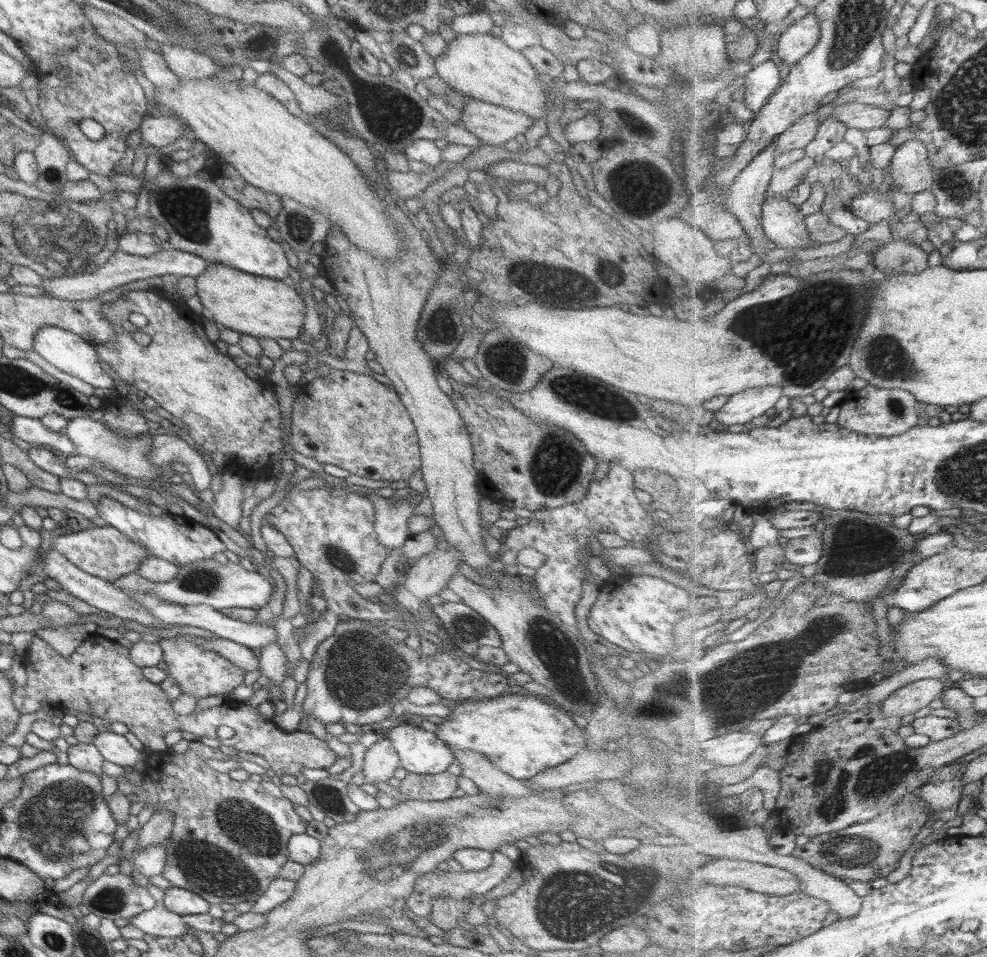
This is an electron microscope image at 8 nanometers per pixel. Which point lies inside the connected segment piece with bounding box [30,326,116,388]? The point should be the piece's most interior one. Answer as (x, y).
(68, 352)

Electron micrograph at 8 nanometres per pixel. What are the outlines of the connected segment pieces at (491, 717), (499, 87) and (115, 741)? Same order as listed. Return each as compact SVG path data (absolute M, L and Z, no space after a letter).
M507 694L449 704L450 712L436 725L434 735L448 747L482 754L497 770L527 780L534 774L567 762L586 746L586 738L571 715L555 710L533 694Z
M457 34L448 40L443 54L433 59L435 73L448 88L473 100L522 112L531 120L546 114L545 84L522 54L511 50L499 37L491 34Z
M99 729L91 742L105 762L130 768L141 760L149 762L150 758L137 751L125 740L123 735L115 734L108 729Z

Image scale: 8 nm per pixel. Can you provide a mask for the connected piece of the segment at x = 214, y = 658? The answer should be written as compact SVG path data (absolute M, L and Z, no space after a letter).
M185 636L173 638L162 638L157 643L162 650L162 661L167 666L167 677L171 677L183 694L194 696L195 700L206 698L207 696L217 696L224 694L227 696L236 686L243 683L246 673L239 670L238 666L232 665L227 659L221 658L218 654L210 650L203 650L186 640Z

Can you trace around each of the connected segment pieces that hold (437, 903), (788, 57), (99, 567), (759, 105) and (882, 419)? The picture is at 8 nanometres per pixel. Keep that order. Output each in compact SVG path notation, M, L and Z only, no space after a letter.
M433 898L432 910L427 920L441 931L447 933L457 926L457 920L463 919L472 906L470 899L451 900L451 898Z
M809 13L780 35L777 57L788 65L797 64L819 45L821 35L819 17Z
M90 526L83 531L73 529L71 534L57 536L53 539L53 550L62 554L71 564L79 570L111 582L120 576L135 572L140 560L148 557L145 549L133 545L129 539L123 537L117 530L109 526Z
M770 59L754 67L742 80L745 87L745 104L753 114L758 113L783 83L775 60Z
M867 385L859 391L849 391L846 399L839 405L837 423L858 434L875 437L900 436L919 424L919 405L919 400L910 391Z

